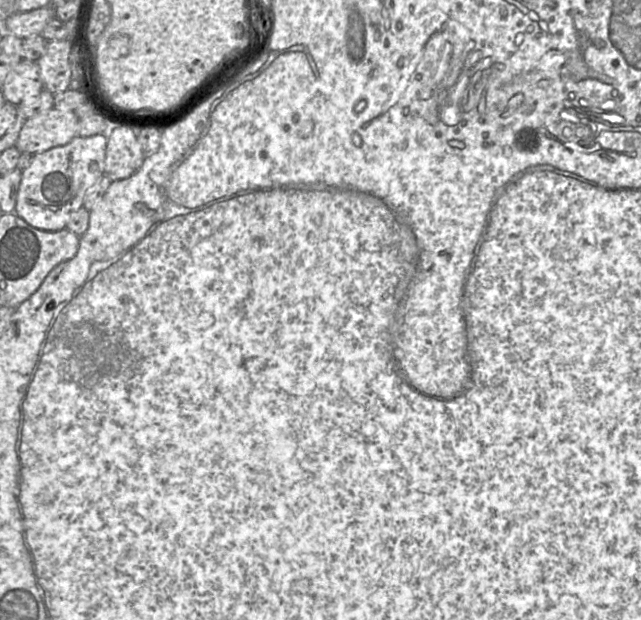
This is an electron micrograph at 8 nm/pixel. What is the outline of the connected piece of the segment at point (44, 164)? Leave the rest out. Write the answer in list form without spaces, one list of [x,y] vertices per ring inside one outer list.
[[[106,134],[77,136],[66,145],[33,154],[31,165],[22,171],[14,213],[39,230],[66,229],[70,214],[83,207],[84,197],[104,175],[106,146]]]

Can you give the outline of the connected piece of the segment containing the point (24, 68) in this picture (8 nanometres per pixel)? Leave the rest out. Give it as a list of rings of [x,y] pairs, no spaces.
[[[21,59],[9,71],[1,92],[6,102],[18,106],[24,99],[38,95],[43,89],[38,64]]]

